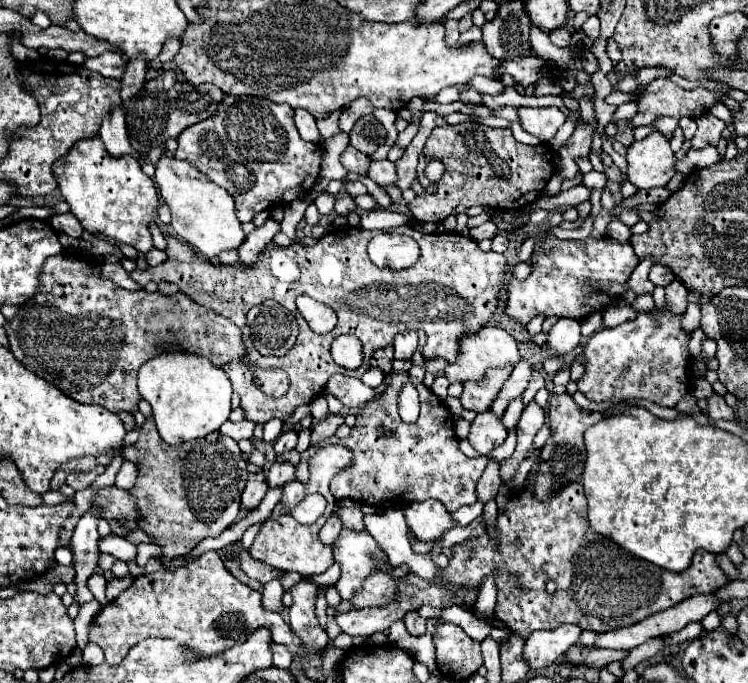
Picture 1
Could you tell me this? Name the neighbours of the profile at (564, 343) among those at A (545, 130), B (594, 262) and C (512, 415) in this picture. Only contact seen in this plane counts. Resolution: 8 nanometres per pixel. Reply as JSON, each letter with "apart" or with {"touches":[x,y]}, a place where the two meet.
{"A":"apart","B":{"touches":[570,318]},"C":"apart"}

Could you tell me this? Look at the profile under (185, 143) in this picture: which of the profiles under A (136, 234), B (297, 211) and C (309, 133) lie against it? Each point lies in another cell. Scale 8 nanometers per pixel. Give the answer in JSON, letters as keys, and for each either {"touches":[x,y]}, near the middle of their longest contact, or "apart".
{"A":"apart","B":{"touches":[293,200]},"C":{"touches":[299,132]}}

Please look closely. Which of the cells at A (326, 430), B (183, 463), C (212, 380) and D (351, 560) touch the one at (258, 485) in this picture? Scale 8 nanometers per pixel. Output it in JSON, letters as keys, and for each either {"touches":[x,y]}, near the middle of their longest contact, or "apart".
{"A":"apart","B":{"touches":[242,492]},"C":"apart","D":"apart"}

